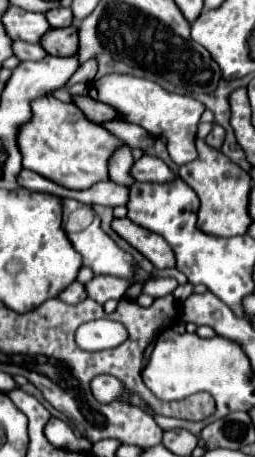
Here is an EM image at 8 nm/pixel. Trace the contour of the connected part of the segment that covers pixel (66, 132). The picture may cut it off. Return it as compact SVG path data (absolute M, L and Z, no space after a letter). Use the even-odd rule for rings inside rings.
M52 96L32 102L32 118L22 124L16 142L24 168L72 190L86 190L100 180L108 180L108 158L122 144L100 124L90 122L74 104L60 102Z

